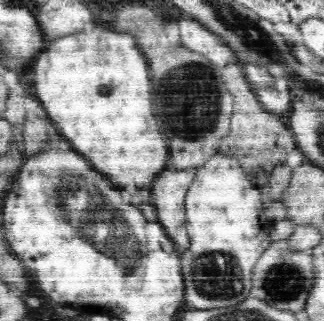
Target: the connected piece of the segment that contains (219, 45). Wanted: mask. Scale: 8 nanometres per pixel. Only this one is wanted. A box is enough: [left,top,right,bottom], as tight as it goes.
[178,16,236,67]

